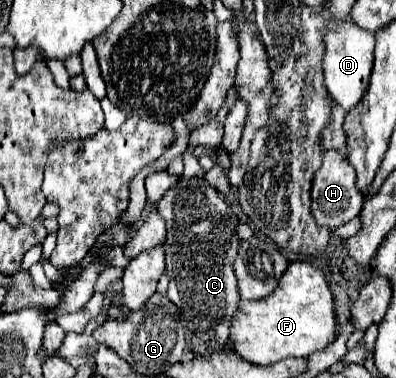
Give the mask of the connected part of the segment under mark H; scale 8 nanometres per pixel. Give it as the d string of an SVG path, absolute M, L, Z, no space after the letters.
M327 151L323 155L323 165L315 173L313 189L311 189L311 211L319 225L329 227L335 231L339 225L351 221L359 215L363 207L363 195L355 187L355 169L353 165L339 153L339 151Z

